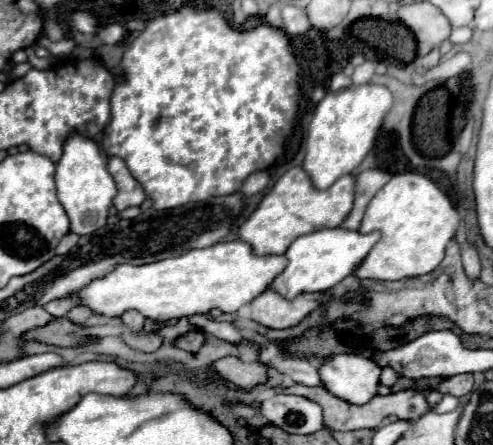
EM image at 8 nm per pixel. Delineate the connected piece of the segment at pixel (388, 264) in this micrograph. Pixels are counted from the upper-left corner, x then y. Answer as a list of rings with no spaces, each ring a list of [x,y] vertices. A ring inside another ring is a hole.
[[[398,173],[370,201],[360,233],[380,231],[382,239],[374,245],[362,265],[356,269],[360,279],[402,279],[434,271],[444,259],[448,241],[456,235],[460,217],[446,193],[442,193],[426,175]]]

